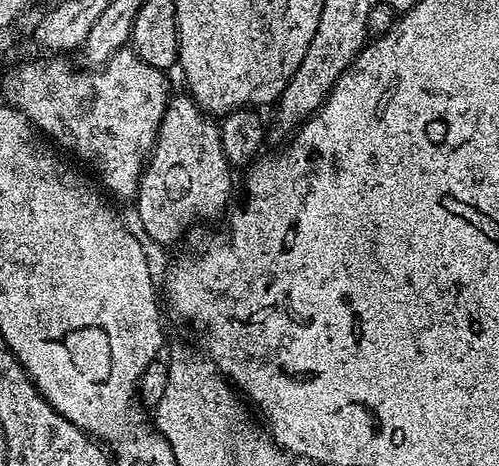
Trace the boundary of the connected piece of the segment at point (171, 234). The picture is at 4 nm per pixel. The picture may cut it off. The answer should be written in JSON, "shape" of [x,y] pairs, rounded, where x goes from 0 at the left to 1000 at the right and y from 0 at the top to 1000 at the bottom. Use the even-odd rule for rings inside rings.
{"shape":[[[381,204],[365,206],[345,206],[343,219],[335,223],[331,255],[323,255],[311,311],[287,356],[287,371],[279,380],[279,408],[267,425],[269,464],[287,481],[291,496],[299,496],[299,513],[329,530],[343,530],[349,517],[363,515],[375,483],[389,474],[399,474],[405,466],[439,466],[447,455],[453,459],[455,429],[463,423],[467,363],[451,341],[433,253],[425,245],[409,242],[407,232]]]}

